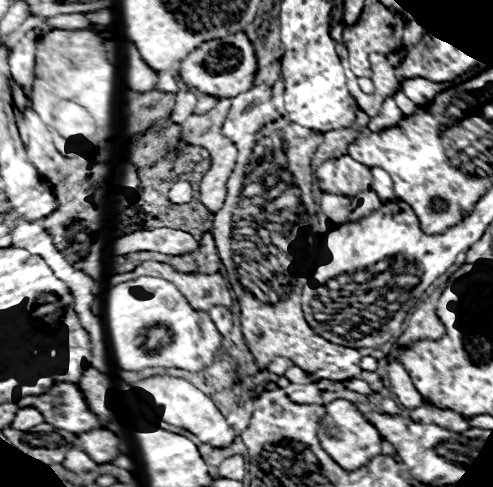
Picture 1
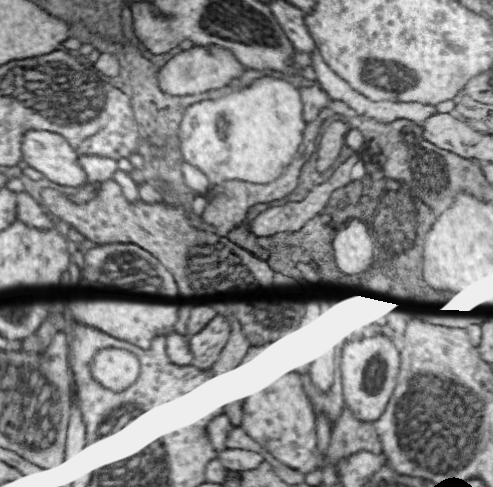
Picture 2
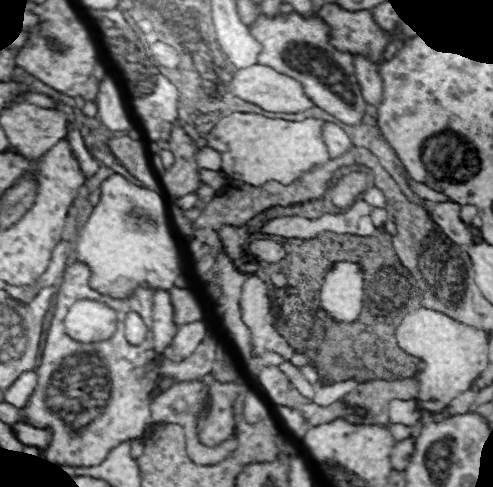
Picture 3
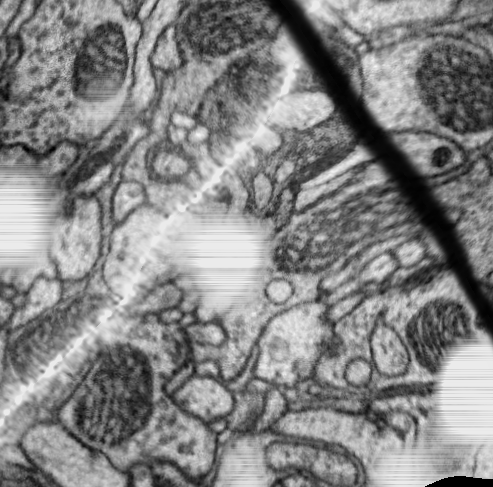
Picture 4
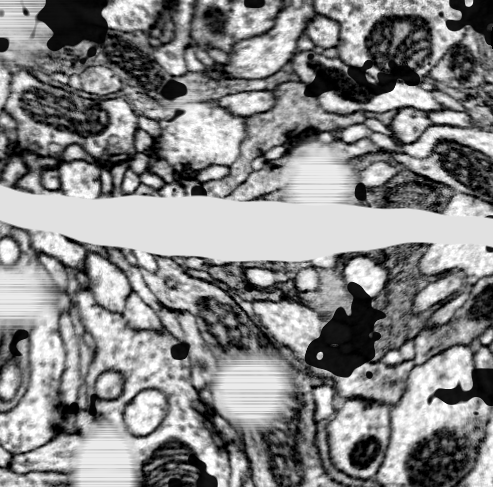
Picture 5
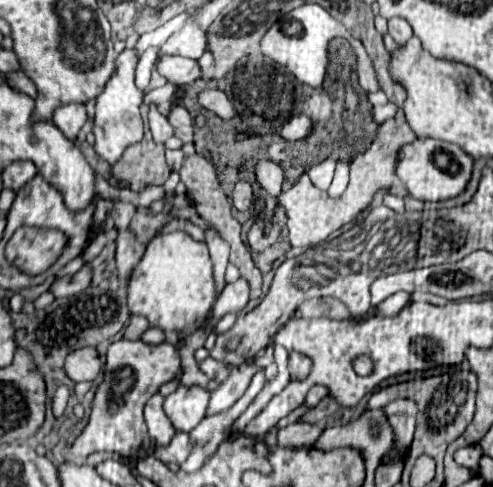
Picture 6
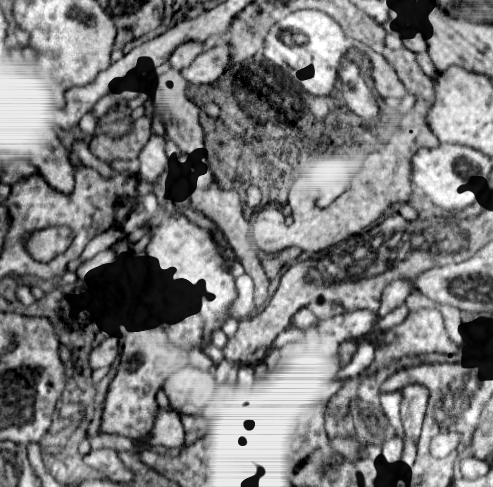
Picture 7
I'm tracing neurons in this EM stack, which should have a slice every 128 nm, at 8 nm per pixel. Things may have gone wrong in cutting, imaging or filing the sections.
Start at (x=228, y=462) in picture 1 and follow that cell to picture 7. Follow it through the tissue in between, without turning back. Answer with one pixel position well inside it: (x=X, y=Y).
(x=107, y=353)

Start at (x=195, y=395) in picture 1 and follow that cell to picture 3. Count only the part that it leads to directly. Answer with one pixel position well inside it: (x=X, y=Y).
(x=258, y=86)

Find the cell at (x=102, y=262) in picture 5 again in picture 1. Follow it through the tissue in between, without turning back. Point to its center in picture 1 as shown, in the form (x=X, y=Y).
(x=339, y=316)

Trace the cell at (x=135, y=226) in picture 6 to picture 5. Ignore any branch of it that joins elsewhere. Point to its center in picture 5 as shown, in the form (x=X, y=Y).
(x=293, y=115)

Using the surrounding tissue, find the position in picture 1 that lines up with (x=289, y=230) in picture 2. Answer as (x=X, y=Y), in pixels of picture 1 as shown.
(x=167, y=232)

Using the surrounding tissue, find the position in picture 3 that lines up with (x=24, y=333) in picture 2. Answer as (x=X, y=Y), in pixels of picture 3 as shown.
(x=9, y=281)

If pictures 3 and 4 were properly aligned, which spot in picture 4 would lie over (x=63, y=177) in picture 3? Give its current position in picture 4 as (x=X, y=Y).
(x=286, y=426)

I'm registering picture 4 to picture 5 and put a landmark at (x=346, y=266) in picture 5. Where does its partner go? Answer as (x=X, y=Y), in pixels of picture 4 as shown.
(x=293, y=120)

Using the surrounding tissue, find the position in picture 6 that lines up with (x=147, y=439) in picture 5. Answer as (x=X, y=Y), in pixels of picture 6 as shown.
(x=394, y=370)

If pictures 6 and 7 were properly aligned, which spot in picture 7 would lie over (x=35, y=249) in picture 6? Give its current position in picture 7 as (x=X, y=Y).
(x=34, y=240)

